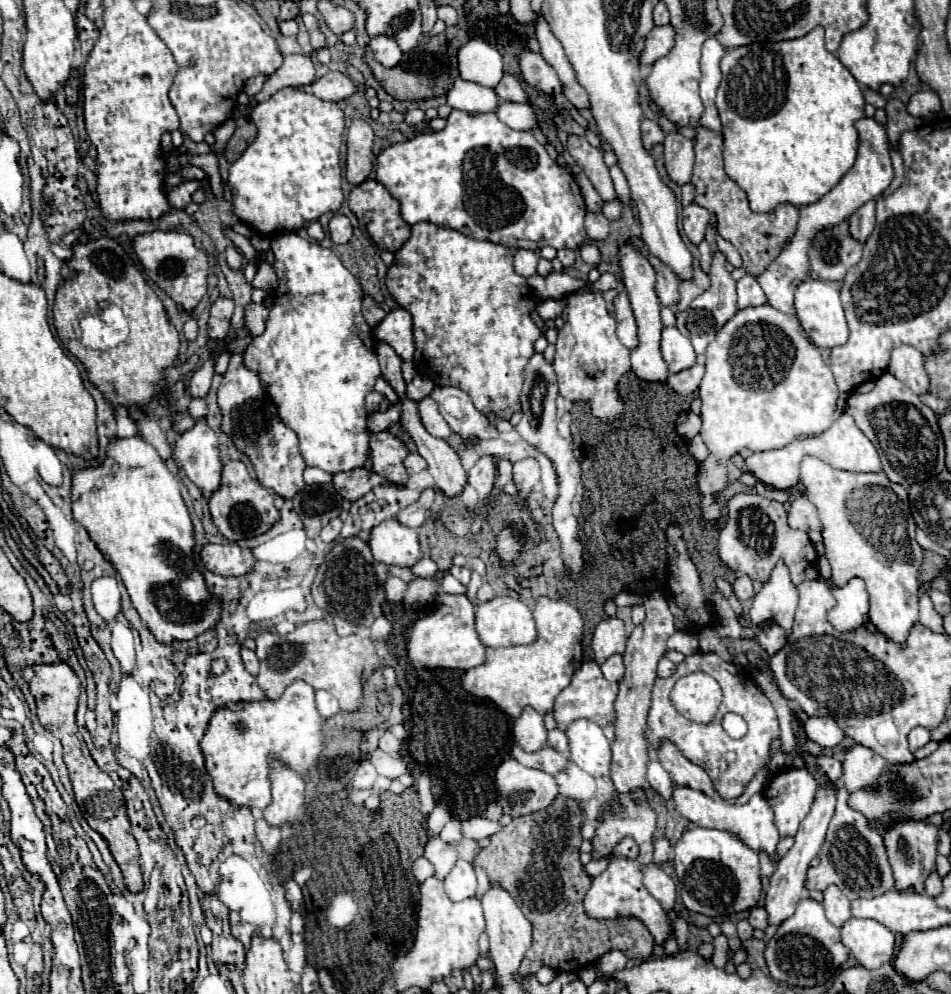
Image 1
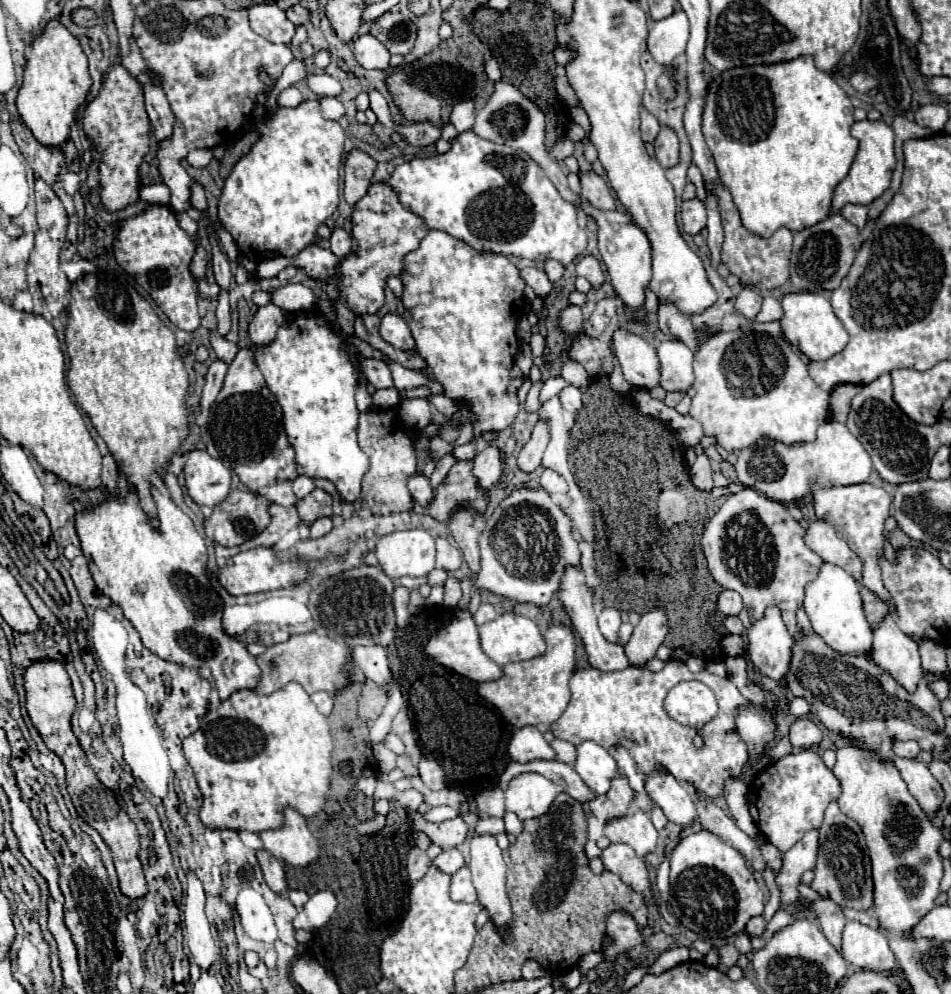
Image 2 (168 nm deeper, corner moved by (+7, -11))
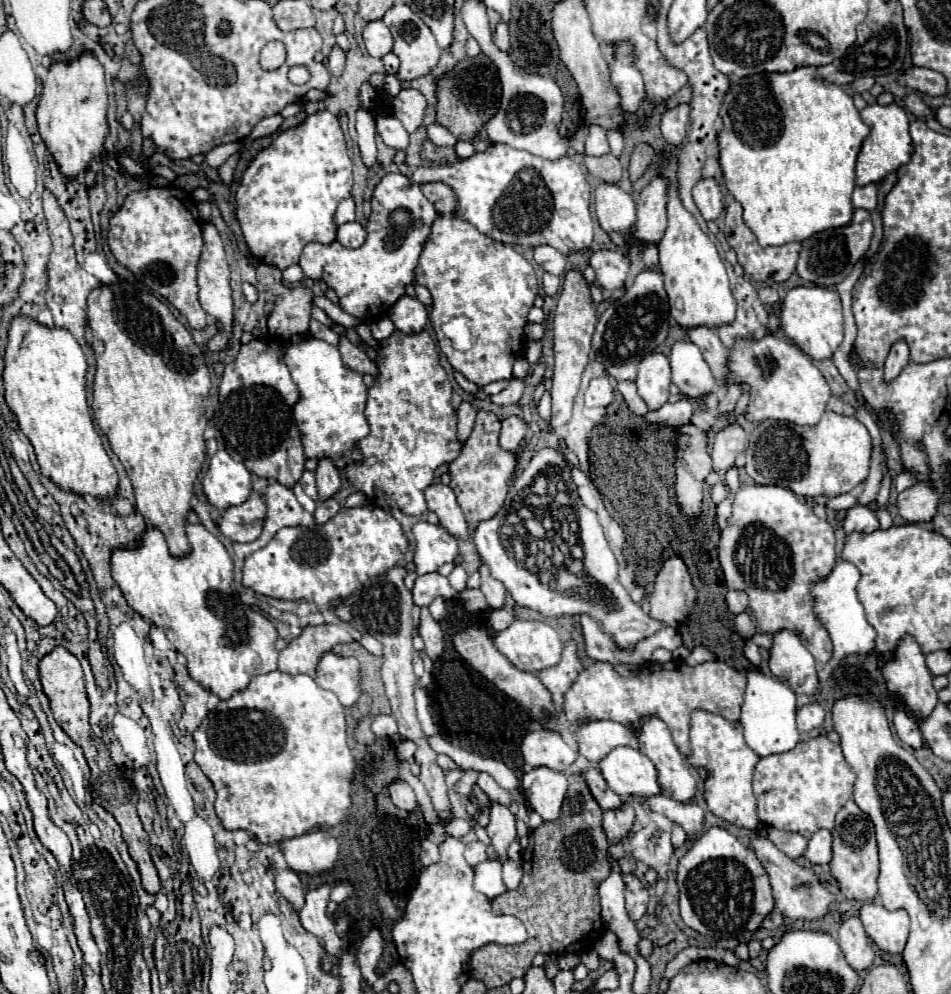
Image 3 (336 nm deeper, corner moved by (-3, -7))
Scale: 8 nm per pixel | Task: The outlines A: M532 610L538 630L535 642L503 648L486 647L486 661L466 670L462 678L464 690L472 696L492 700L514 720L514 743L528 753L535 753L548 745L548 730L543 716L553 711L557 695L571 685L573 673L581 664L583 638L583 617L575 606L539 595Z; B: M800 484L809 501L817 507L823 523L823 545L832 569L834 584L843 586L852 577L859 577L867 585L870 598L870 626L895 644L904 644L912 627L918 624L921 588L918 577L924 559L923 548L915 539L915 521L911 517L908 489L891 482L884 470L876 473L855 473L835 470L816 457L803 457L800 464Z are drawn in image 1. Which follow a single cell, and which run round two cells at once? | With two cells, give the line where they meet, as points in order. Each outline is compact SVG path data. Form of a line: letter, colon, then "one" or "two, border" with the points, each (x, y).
A: two, border (542, 716), (532, 707), (528, 706), (513, 719)
B: one

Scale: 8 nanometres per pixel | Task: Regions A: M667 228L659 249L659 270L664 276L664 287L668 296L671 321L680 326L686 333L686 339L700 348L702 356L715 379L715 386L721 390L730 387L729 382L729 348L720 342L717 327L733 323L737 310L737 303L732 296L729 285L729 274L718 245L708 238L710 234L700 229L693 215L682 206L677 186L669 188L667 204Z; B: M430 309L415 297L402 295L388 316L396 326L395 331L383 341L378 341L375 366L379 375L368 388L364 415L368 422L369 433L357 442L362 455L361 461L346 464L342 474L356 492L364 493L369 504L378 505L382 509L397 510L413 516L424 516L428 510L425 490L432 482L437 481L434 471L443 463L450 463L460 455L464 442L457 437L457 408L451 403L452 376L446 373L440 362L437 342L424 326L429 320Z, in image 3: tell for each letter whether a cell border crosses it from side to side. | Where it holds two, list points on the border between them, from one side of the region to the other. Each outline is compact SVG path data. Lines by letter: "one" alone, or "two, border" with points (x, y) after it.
A: two, border (716, 330), (706, 326), (697, 326), (688, 328), (685, 331)
B: two, border (395, 329), (397, 328), (407, 334), (423, 330)

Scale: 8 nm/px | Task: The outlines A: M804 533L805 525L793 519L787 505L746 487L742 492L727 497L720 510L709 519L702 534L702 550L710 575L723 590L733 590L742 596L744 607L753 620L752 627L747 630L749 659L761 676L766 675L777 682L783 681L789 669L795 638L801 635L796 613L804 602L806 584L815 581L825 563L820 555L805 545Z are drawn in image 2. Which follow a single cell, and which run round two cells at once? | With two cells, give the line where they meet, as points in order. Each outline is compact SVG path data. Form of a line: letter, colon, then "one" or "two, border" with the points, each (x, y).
A: two, border (753, 620), (758, 618), (769, 605), (775, 605), (779, 608), (787, 630), (794, 638)

